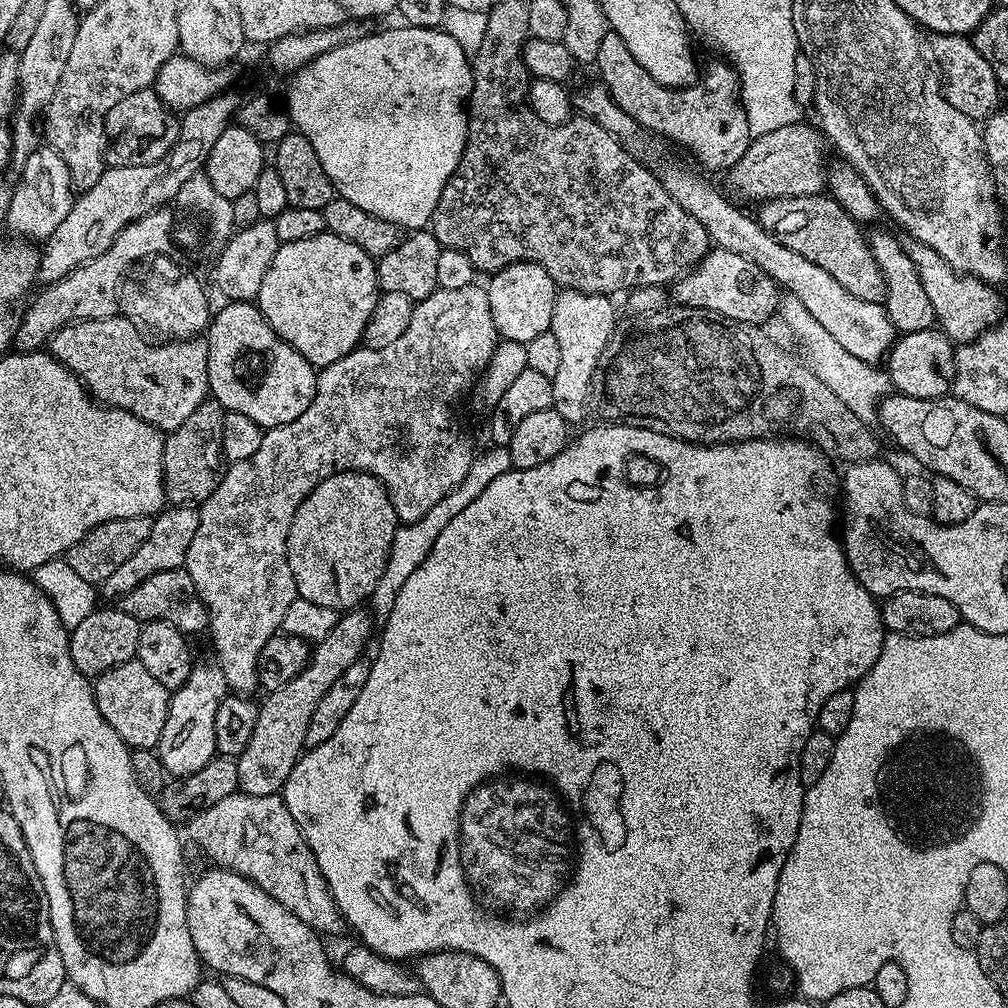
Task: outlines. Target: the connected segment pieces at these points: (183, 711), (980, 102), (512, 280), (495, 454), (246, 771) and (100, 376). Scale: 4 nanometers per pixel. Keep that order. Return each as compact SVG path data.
M209 662L197 663L184 685L171 693L166 726L162 726L162 738L158 745L160 761L169 777L179 778L194 774L194 770L202 770L202 766L206 766L206 762L217 755L214 714L218 714L218 706L229 692L224 672L215 663Z
M937 34L933 35L931 39L932 56L936 59L937 64L935 67L942 77L944 94L951 104L974 122L983 121L997 111L998 105L1001 103L999 100L1002 85L997 80L996 72L990 66L990 62L986 62L986 58L982 58L982 54L978 54L971 39Z
M514 262L502 270L491 273L486 287L490 298L490 314L497 333L505 340L526 345L530 338L549 331L552 326L554 302L558 285L534 262Z
M488 446L481 456L480 453L473 455L470 470L466 470L466 476L462 478L462 482L458 482L458 486L454 486L454 490L450 490L450 494L446 494L446 498L442 498L442 502L438 502L432 509L426 510L426 514L422 514L422 518L418 518L418 522L401 523L397 527L394 542L390 546L386 570L382 570L382 578L378 578L378 586L374 586L370 597L370 605L372 604L370 612L377 621L387 620L390 610L394 610L394 598L398 598L398 590L402 590L406 578L410 578L410 574L414 574L414 570L418 570L418 566L422 566L422 562L426 562L426 554L430 554L430 546L434 546L438 534L442 534L446 525L459 512L466 510L466 506L470 506L470 502L474 502L474 498L478 498L478 494L482 494L482 490L486 490L486 486L490 486L490 482L494 482L494 478L499 478L502 474L511 472L512 469L512 459L507 447Z
M348 610L337 619L334 630L326 634L326 638L315 641L308 657L308 664L278 690L268 692L264 701L258 704L258 722L254 722L254 734L250 734L250 742L242 754L235 757L238 770L239 791L248 796L274 796L283 789L286 778L290 778L290 770L300 761L306 745L306 726L310 724L310 714L314 714L314 706L318 706L322 694L330 690L354 661L365 655L364 643L368 640L370 624L373 617L364 610Z
M117 314L105 320L67 324L52 335L50 352L84 383L97 401L126 410L167 434L182 426L209 395L208 342L204 338L168 338L151 344L147 338L133 320Z

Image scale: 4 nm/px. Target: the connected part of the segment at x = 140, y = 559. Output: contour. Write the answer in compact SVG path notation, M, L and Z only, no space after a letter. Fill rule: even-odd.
M168 506L163 509L153 519L150 526L150 534L146 537L146 542L110 574L103 584L99 585L98 592L101 597L113 596L119 598L126 595L138 582L150 578L150 574L161 572L162 570L174 570L175 568L184 568L186 554L190 550L190 542L194 542L194 533L198 531L198 522L200 521L199 511L192 506Z

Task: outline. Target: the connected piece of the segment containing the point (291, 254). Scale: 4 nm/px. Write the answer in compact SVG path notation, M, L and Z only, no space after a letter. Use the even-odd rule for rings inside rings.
M325 230L314 238L280 245L255 303L270 327L319 370L338 362L363 341L366 322L381 295L376 260L366 250L358 250L354 242Z

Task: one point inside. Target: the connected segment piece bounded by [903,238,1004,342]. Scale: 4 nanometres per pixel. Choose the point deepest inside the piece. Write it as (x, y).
(965, 307)

